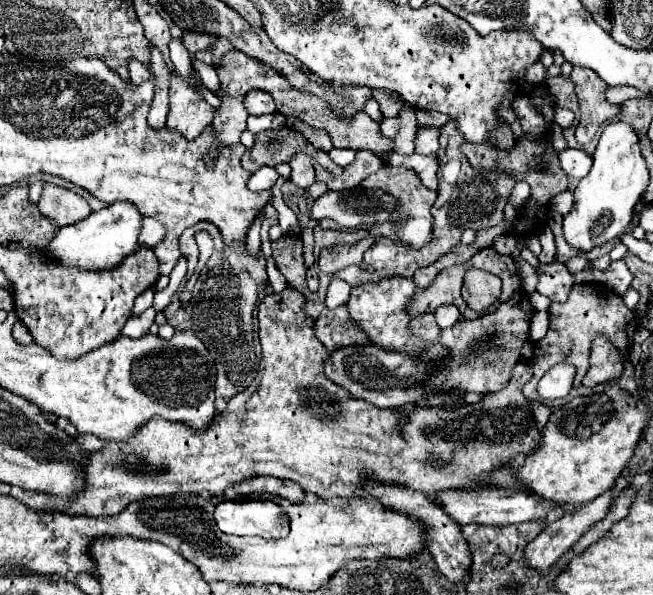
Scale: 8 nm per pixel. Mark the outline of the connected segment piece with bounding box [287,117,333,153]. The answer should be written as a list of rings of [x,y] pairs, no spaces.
[[[287,117],[287,125],[299,129],[299,131],[301,131],[301,133],[313,143],[313,147],[317,147],[317,149],[321,149],[321,151],[325,151],[325,153],[329,153],[329,151],[333,149],[329,135],[325,135],[323,131],[317,131],[315,127],[305,125],[305,121],[301,121],[301,119],[293,119],[293,117]]]

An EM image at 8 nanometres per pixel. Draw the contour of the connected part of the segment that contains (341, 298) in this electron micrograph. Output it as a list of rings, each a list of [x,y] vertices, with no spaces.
[[[333,277],[331,283],[329,283],[329,289],[327,289],[327,299],[325,299],[325,305],[329,309],[335,309],[335,307],[341,307],[349,301],[349,291],[351,291],[351,285],[339,277]]]

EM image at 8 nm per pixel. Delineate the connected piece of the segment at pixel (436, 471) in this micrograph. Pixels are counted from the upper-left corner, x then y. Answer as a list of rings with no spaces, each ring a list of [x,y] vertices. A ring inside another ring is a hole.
[[[285,289],[283,293],[271,293],[267,295],[261,303],[258,305],[258,337],[262,348],[262,370],[259,370],[258,376],[255,378],[250,387],[235,395],[231,401],[229,401],[229,407],[225,413],[217,415],[217,419],[213,419],[213,423],[209,423],[209,431],[193,431],[193,427],[181,427],[181,423],[169,423],[169,421],[161,421],[161,419],[151,419],[149,423],[145,423],[145,427],[141,427],[141,431],[137,431],[137,435],[133,435],[133,439],[127,439],[125,443],[121,441],[109,441],[103,449],[99,451],[91,451],[87,455],[87,465],[85,465],[85,487],[81,491],[77,491],[77,497],[69,499],[69,505],[65,509],[57,509],[57,507],[45,507],[43,511],[63,511],[63,513],[69,513],[69,515],[117,515],[121,513],[129,503],[133,501],[139,501],[139,499],[147,499],[147,497],[165,497],[165,495],[173,495],[173,493],[203,493],[207,491],[209,495],[221,495],[225,491],[227,485],[235,485],[243,479],[249,479],[249,477],[255,477],[255,475],[271,475],[271,477],[279,477],[279,479],[289,479],[289,481],[295,481],[299,483],[305,491],[309,493],[315,493],[317,497],[321,499],[331,499],[331,497],[353,497],[353,491],[355,487],[359,487],[361,483],[361,475],[369,473],[381,481],[387,481],[387,483],[403,483],[411,489],[417,489],[425,495],[433,495],[435,491],[441,491],[441,489],[463,489],[467,483],[477,483],[481,475],[487,475],[489,471],[501,467],[501,465],[507,465],[511,461],[513,455],[517,455],[519,451],[523,453],[529,453],[537,447],[541,435],[539,435],[539,429],[535,427],[533,423],[533,415],[527,407],[527,399],[523,397],[521,393],[521,387],[531,379],[531,367],[523,361],[519,361],[513,369],[513,375],[511,375],[511,381],[505,389],[497,391],[497,393],[489,393],[485,395],[483,401],[479,403],[473,403],[473,405],[463,405],[455,411],[441,411],[441,409],[425,409],[425,407],[415,407],[413,411],[409,411],[409,421],[407,425],[403,427],[403,431],[399,429],[399,419],[397,419],[397,411],[395,409],[377,409],[373,407],[371,403],[365,403],[365,401],[359,401],[359,399],[353,399],[343,387],[331,383],[325,373],[323,373],[323,359],[329,355],[329,351],[325,351],[325,345],[313,335],[313,319],[305,317],[303,311],[301,311],[301,303],[305,301],[305,297],[297,291],[291,291],[291,289]],[[443,459],[443,467],[439,467],[435,461]]]

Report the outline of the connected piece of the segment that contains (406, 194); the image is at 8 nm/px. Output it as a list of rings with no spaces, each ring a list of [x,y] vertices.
[[[383,165],[377,173],[369,175],[361,187],[369,187],[369,189],[381,189],[385,193],[391,193],[393,197],[399,199],[399,209],[393,213],[393,217],[389,219],[389,239],[401,245],[409,245],[413,249],[421,249],[423,245],[427,245],[431,241],[431,229],[433,229],[433,217],[431,217],[431,207],[433,201],[437,197],[435,191],[427,189],[419,175],[407,167],[391,167],[391,165]]]

